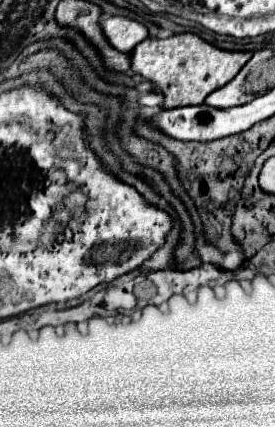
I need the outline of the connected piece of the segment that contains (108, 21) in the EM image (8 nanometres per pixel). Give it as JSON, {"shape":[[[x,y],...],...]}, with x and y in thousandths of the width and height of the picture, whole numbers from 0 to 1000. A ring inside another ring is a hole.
{"shape":[[[378,37],[371,70],[400,103],[444,122],[487,117],[495,103],[538,89],[538,66],[465,37]]]}

